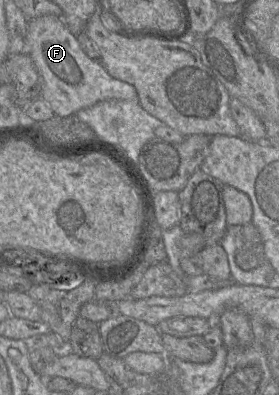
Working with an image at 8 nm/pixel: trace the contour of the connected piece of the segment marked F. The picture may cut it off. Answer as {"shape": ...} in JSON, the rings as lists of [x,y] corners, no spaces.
{"shape":[[[40,16],[28,21],[26,51],[41,77],[41,98],[56,116],[66,117],[100,101],[131,100],[139,102],[134,86],[110,76],[101,62],[90,59],[80,47],[77,36],[67,28],[62,17]]]}

